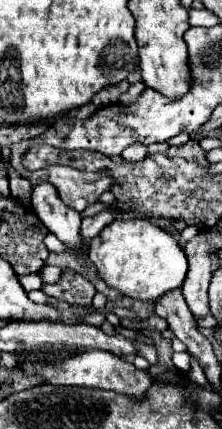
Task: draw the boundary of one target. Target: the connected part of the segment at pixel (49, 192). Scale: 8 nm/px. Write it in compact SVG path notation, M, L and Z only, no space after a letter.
M37 182L33 186L31 194L31 206L33 212L41 218L41 222L53 232L61 242L67 244L69 252L75 252L79 248L87 248L85 242L79 238L81 228L81 212L67 206L59 194L57 188L49 182Z

